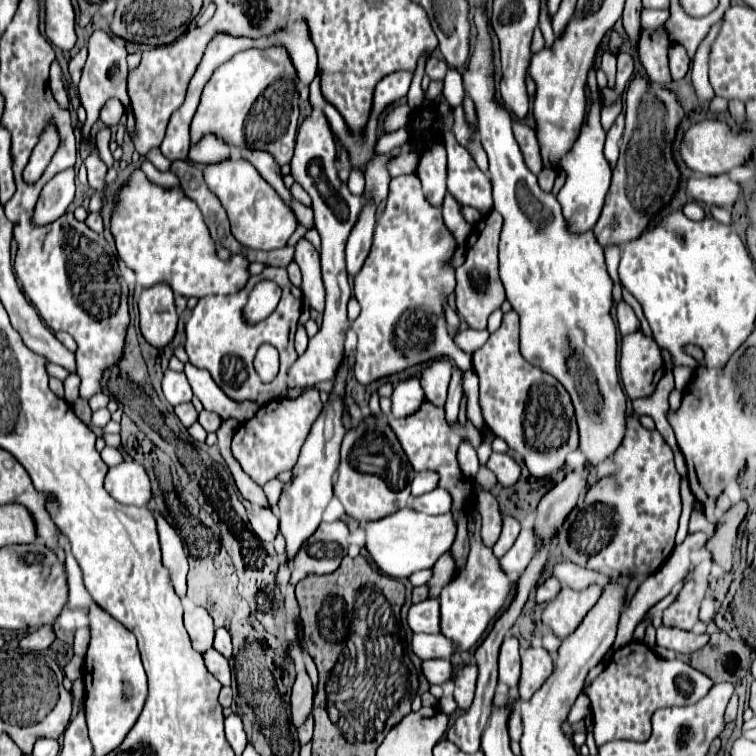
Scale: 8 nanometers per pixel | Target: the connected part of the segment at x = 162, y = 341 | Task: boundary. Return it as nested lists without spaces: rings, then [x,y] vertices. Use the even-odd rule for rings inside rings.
[[[167,284],[145,288],[139,300],[139,314],[143,338],[153,348],[165,348],[177,330],[177,312],[171,288],[167,288]]]

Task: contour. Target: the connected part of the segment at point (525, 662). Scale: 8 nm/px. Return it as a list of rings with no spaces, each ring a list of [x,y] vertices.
[[[527,648],[521,654],[521,678],[519,678],[519,698],[529,700],[551,676],[553,658],[545,648]]]

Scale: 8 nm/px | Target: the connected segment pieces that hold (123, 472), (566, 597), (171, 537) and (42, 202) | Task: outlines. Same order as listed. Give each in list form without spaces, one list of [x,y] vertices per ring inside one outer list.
[[[121,462],[111,466],[105,476],[105,490],[119,504],[129,506],[145,506],[151,498],[149,476],[137,462]]]
[[[591,584],[589,588],[577,592],[569,586],[561,586],[555,600],[551,600],[543,610],[543,622],[559,636],[567,638],[569,632],[573,632],[579,626],[579,620],[595,606],[595,600],[599,600],[601,586]]]
[[[155,516],[157,520],[157,532],[161,540],[161,552],[163,552],[163,564],[171,572],[173,588],[179,592],[179,596],[185,596],[185,576],[187,576],[187,552],[183,548],[183,540],[175,532],[175,528],[161,516]]]
[[[69,168],[67,172],[59,172],[53,176],[41,190],[37,206],[33,210],[33,224],[47,226],[61,218],[67,206],[73,202],[75,196],[75,172]]]

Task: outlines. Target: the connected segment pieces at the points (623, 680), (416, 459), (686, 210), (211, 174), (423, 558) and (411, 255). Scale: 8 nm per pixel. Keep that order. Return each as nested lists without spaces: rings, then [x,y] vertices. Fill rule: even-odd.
[[[633,640],[631,644],[619,648],[613,652],[607,668],[593,680],[593,684],[587,688],[587,696],[591,700],[591,714],[593,714],[593,736],[597,746],[609,742],[609,740],[635,740],[645,742],[649,738],[651,730],[651,716],[655,710],[665,706],[689,706],[701,700],[711,690],[711,678],[707,678],[703,672],[691,668],[689,664],[681,660],[663,660],[659,658],[651,648],[647,648],[643,642]]]
[[[423,400],[423,404],[419,406],[417,412],[413,412],[411,416],[405,416],[405,418],[389,418],[389,424],[391,428],[395,430],[395,434],[399,436],[399,442],[403,444],[403,450],[409,458],[409,462],[413,464],[415,472],[421,472],[421,470],[433,470],[439,474],[439,482],[437,482],[437,488],[443,488],[451,494],[453,498],[453,506],[451,506],[451,512],[453,516],[461,510],[469,510],[471,512],[471,504],[473,504],[473,480],[467,478],[461,468],[457,472],[457,450],[461,446],[461,442],[469,442],[473,448],[479,448],[481,440],[483,440],[483,434],[481,430],[477,430],[469,420],[465,424],[449,424],[445,420],[445,410],[443,406],[435,406],[431,404],[429,400]]]
[[[689,202],[683,206],[683,213],[691,220],[701,220],[705,216],[704,209],[696,202]]]
[[[227,158],[209,164],[203,170],[203,178],[211,192],[221,200],[231,222],[231,232],[243,246],[255,250],[273,250],[287,244],[289,236],[297,228],[297,218],[287,204],[283,204],[279,194],[261,178],[251,162],[243,158]]]
[[[411,508],[397,510],[383,520],[365,522],[363,530],[369,560],[379,568],[379,572],[391,578],[407,578],[417,570],[431,568],[435,560],[451,548],[457,534],[453,516],[423,516]]]
[[[415,174],[393,178],[387,206],[381,218],[377,220],[371,252],[361,272],[355,276],[355,298],[361,304],[361,314],[351,326],[359,336],[353,372],[361,384],[371,384],[383,376],[391,376],[395,372],[401,372],[409,366],[427,362],[429,358],[437,356],[451,358],[463,370],[471,368],[471,356],[455,346],[443,320],[441,298],[453,294],[455,288],[455,270],[447,264],[453,252],[455,252],[455,240],[451,240],[447,228],[443,228],[441,210],[425,200],[419,178]]]

